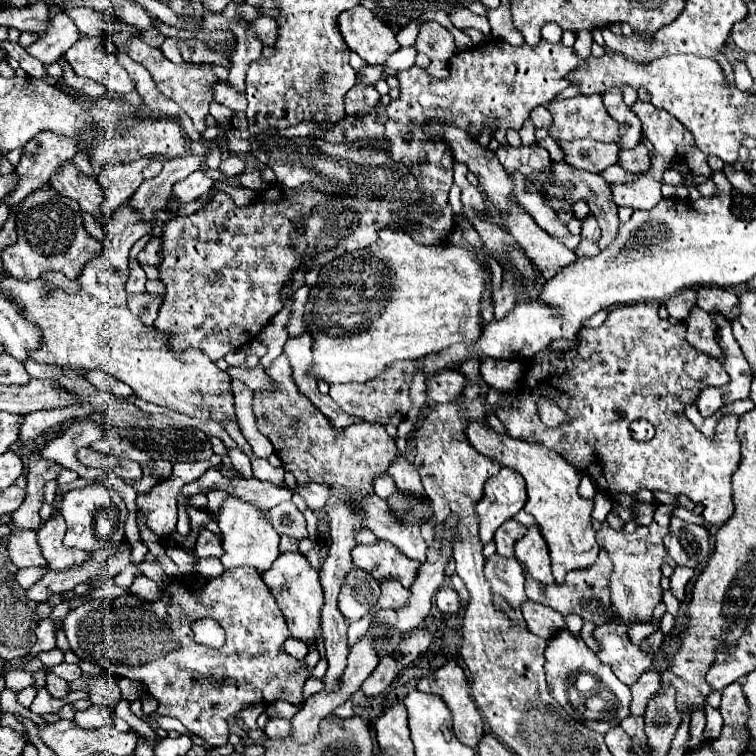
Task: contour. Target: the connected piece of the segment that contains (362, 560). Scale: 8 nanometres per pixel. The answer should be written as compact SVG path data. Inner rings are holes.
M376 541L374 545L356 545L352 549L352 563L376 577L378 581L396 579L406 589L416 581L420 563L406 557L390 541Z

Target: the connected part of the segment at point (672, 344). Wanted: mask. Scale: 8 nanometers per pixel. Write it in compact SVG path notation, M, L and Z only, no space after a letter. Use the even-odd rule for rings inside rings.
M646 301L640 305L620 305L610 311L608 319L600 327L584 327L580 331L580 341L576 347L568 351L552 351L550 347L546 347L540 353L536 353L536 357L532 357L532 361L528 361L526 365L528 369L524 389L510 393L510 397L514 399L512 405L506 403L506 399L502 399L496 407L496 417L506 427L506 435L538 439L548 449L560 453L580 473L590 475L596 483L596 489L614 499L612 513L616 513L624 523L636 519L638 501L624 507L616 501L616 495L636 495L642 487L646 487L652 491L666 491L676 497L684 495L690 501L704 507L704 523L722 525L734 511L730 479L740 461L740 441L736 437L738 417L720 417L716 433L712 437L706 437L686 419L684 407L692 405L704 387L726 385L730 377L720 361L688 345L688 341L684 339L684 323L672 325L670 321L660 319L658 307L660 303L656 301ZM542 397L554 401L568 415L568 423L558 427L546 427L538 415L538 401ZM634 419L650 421L656 429L654 439L650 439L648 443L634 441L628 429Z

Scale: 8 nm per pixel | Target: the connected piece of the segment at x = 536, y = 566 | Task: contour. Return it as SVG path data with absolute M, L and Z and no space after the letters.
M538 525L528 527L524 537L516 541L514 555L528 569L532 579L540 583L554 583L552 569L550 569L550 557L548 557L548 545L544 537L540 537Z

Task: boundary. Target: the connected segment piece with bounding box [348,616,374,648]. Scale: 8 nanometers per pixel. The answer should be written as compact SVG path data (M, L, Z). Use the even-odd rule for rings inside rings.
M364 616L359 621L351 622L348 627L348 646L351 648L368 630L374 616Z

